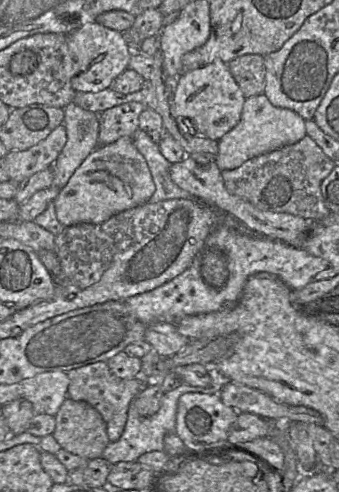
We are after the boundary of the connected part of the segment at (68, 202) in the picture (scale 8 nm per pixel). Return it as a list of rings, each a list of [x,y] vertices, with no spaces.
[[[121,137],[113,143],[98,146],[74,171],[54,199],[56,217],[65,227],[79,223],[102,223],[117,213],[149,202],[155,188],[146,160],[135,147],[132,137]]]

